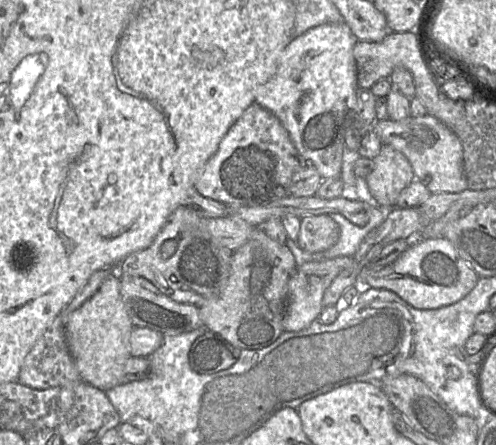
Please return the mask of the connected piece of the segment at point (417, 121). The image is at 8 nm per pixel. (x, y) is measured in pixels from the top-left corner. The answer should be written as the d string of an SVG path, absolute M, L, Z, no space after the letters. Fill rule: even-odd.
M431 114L422 117L409 116L403 120L377 120L372 130L383 144L392 145L409 160L416 179L431 193L456 193L468 189L463 169L463 146L459 137Z

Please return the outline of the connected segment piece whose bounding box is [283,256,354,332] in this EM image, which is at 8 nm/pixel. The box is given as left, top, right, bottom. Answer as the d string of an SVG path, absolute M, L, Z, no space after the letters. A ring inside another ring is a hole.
M340 256L323 261L310 261L297 266L288 282L288 298L283 318L284 331L297 332L303 330L318 319L324 308L322 299L326 289L341 271L353 266L353 264L354 256Z

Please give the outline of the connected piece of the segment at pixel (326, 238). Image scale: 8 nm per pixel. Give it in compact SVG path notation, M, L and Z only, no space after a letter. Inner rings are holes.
M329 214L301 219L298 244L307 252L322 252L334 246L340 237L340 227Z

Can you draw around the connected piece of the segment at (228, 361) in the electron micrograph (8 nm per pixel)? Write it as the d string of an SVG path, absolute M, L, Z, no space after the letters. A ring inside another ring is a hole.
M208 330L197 338L189 351L191 368L199 374L214 374L233 366L241 349Z

